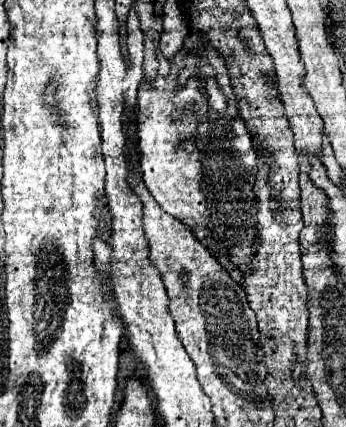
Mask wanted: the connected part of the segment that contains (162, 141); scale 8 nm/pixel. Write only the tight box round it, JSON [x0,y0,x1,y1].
[138,49,212,233]

